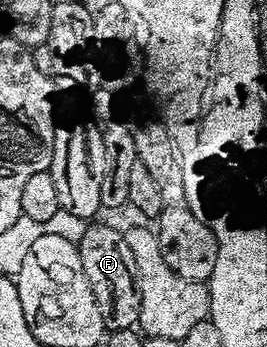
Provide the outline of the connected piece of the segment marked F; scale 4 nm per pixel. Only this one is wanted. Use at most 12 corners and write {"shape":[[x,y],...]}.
{"shape":[[86,226],[78,243],[105,331],[140,321],[123,229]]}

